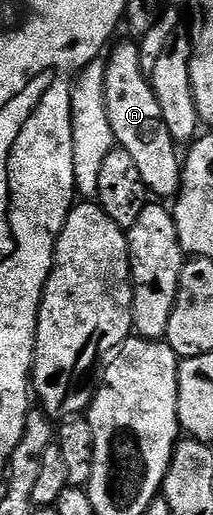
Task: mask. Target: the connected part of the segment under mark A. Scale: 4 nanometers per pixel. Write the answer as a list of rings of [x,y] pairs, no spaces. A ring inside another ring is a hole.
[[[135,40],[125,41],[113,54],[107,57],[107,79],[105,80],[105,98],[107,99],[107,119],[111,119],[111,131],[113,140],[123,151],[131,154],[131,160],[139,167],[139,175],[143,175],[143,183],[154,198],[176,198],[181,190],[181,166],[182,158],[177,157],[178,142],[173,140],[171,131],[167,131],[167,123],[163,123],[163,110],[159,108],[159,99],[155,99],[155,91],[150,78],[143,67],[141,58],[141,46]]]

